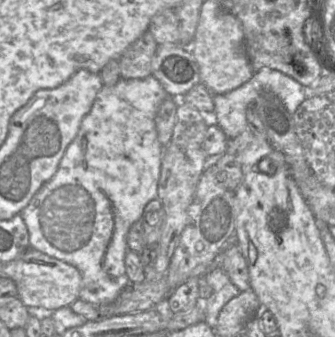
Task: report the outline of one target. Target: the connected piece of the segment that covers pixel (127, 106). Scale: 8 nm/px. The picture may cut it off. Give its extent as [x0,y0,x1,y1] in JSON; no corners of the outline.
[18,75,168,305]

